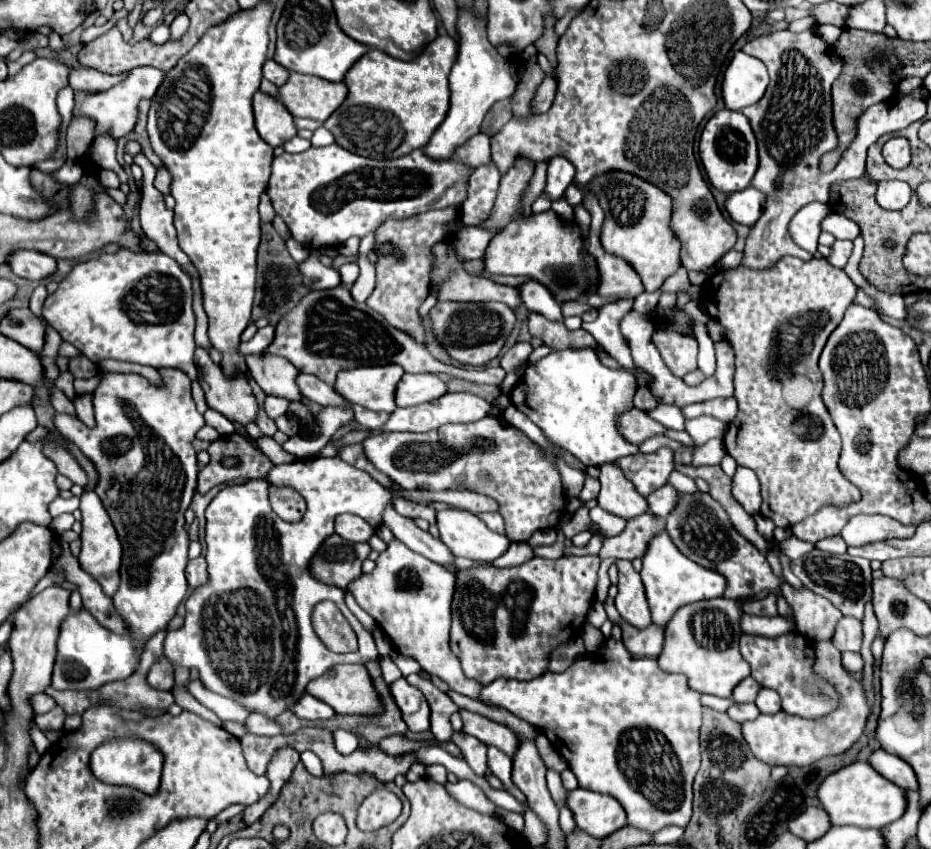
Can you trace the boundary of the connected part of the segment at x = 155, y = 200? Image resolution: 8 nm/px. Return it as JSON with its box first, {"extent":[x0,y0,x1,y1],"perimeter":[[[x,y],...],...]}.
{"extent":[135,153,197,277],"perimeter":[[[143,153],[135,157],[135,163],[143,169],[143,201],[141,201],[143,233],[149,239],[157,241],[157,245],[161,247],[165,255],[173,257],[181,267],[185,267],[193,277],[197,277],[197,271],[191,265],[189,257],[177,245],[177,233],[173,227],[173,211],[165,207],[163,195],[153,187],[157,167]]]}

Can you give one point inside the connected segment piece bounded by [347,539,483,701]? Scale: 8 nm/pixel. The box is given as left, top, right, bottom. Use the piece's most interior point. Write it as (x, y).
(410, 597)

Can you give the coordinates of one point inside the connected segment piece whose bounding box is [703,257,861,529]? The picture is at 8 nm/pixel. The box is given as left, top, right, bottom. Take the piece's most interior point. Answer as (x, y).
(777, 320)

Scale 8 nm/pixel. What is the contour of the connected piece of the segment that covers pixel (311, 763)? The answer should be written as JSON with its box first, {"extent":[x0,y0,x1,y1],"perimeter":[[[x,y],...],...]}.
{"extent":[301,751,323,777],"perimeter":[[[311,751],[301,753],[301,761],[303,761],[303,765],[307,767],[307,771],[311,771],[315,777],[323,775],[323,765],[321,765],[321,759],[319,759],[315,753],[311,753]]]}

